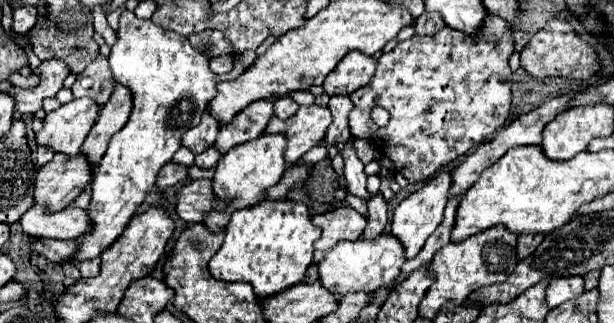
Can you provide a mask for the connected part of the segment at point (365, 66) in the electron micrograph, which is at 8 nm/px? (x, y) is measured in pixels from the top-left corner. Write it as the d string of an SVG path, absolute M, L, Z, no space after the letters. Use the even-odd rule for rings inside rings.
M348 52L344 60L336 66L336 72L324 80L324 92L328 96L350 96L360 86L368 84L374 76L376 60L372 56L364 56L362 52Z

